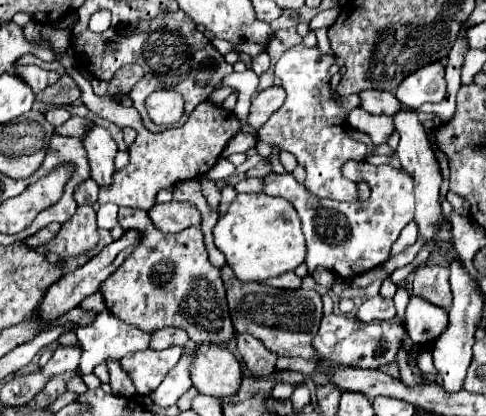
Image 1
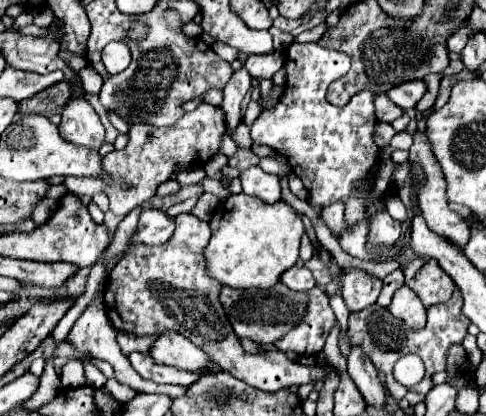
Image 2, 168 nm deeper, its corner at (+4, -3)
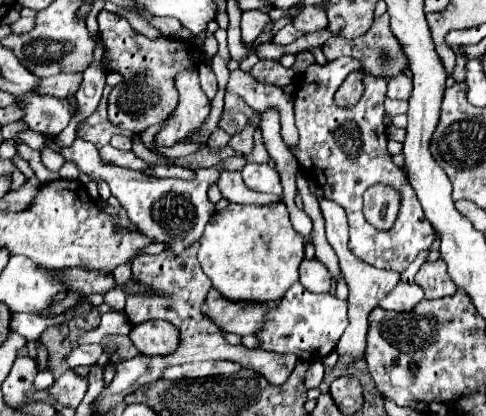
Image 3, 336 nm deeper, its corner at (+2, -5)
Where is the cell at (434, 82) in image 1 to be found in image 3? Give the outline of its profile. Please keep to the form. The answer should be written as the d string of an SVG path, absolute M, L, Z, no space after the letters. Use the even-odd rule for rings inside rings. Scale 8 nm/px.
M396 74L390 78L388 82L388 98L396 98L396 100L408 100L412 92L412 84L410 78L406 74Z

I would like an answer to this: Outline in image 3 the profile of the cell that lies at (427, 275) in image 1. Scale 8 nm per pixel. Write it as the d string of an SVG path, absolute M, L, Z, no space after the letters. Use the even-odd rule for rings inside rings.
M444 260L426 262L418 270L414 280L418 286L422 286L426 298L444 298L444 296L452 296L458 290L456 284L450 280Z

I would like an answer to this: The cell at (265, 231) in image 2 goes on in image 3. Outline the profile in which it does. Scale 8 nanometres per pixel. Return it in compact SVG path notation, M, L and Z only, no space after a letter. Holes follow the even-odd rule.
M228 204L226 210L216 212L210 222L206 224L206 230L200 238L200 250L198 250L198 262L204 270L204 274L212 280L212 286L232 302L276 302L284 296L286 288L290 288L300 276L298 266L304 260L304 238L294 230L288 210L284 204L270 204L270 206L258 206L258 204Z

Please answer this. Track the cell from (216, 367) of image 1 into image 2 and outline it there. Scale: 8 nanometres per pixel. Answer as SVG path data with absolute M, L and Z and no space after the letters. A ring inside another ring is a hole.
M174 330L168 334L160 334L150 354L156 362L166 366L176 366L180 370L200 372L202 376L216 372L208 354L204 354L204 350L200 350L196 344L192 344L182 334L176 334Z

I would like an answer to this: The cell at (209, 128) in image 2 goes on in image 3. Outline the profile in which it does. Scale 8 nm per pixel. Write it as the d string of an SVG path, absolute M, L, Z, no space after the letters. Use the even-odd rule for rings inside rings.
M198 68L180 70L174 78L174 86L180 94L180 100L174 114L166 120L162 130L156 134L156 142L160 146L176 144L188 132L196 130L208 118L210 112L210 100L200 88Z

